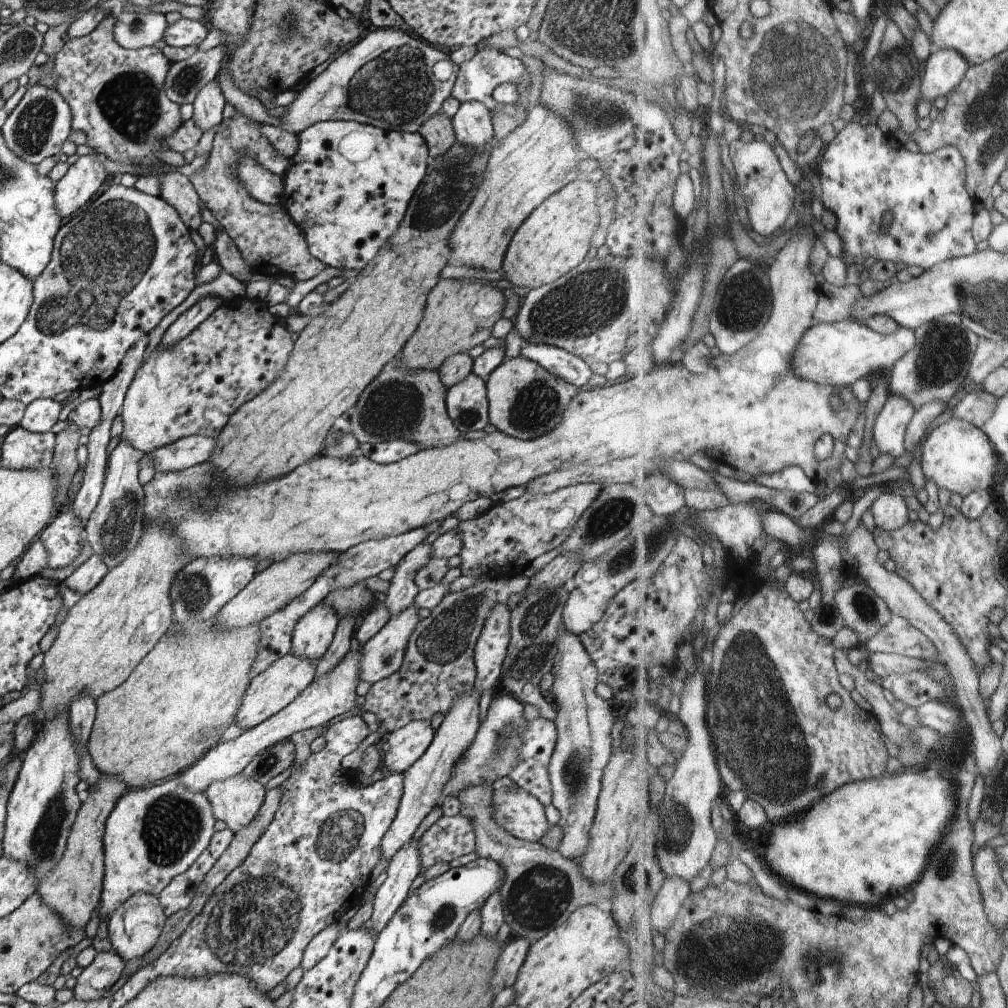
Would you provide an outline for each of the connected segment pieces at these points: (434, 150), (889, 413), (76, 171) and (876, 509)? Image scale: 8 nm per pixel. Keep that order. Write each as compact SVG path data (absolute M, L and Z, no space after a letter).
M442 110L422 123L418 131L428 145L430 157L440 156L457 141L453 120Z
M891 393L887 405L876 419L875 439L882 454L898 457L908 452L909 426L918 411L919 408L906 395Z
M98 153L79 156L64 177L55 183L55 205L61 217L82 208L104 184L106 176L108 173Z
M892 492L884 493L872 508L877 524L886 530L895 531L904 528L915 519L914 511L904 496Z

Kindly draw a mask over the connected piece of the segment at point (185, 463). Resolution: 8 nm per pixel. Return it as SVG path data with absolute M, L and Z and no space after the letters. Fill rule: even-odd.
M190 435L149 452L156 473L171 473L208 461L217 445L217 438Z

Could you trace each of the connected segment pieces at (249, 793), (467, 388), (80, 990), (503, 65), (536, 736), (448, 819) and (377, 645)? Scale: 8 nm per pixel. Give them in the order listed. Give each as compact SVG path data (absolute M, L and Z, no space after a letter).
M238 773L230 778L211 782L206 787L205 793L210 801L215 818L223 820L224 824L235 833L244 828L254 818L265 799L267 790L260 781L252 777L244 778L242 773Z
M474 373L446 391L446 410L460 433L482 430L489 423L489 406L484 397L486 392L485 380Z
M112 950L97 952L92 962L77 977L73 988L74 999L91 1001L105 995L123 974L124 965L123 958Z
M496 49L480 50L469 60L459 64L459 71L451 95L455 96L460 102L472 99L483 102L487 109L492 112L494 108L492 92L494 92L496 86L500 86L504 82L511 82L516 85L525 83L525 76L528 75L526 72L527 70L520 59L510 57L510 55Z
M538 717L525 726L522 738L521 758L508 779L533 794L545 806L552 800L547 768L556 744L557 726L554 721Z
M442 815L419 840L422 872L433 864L450 862L476 851L476 843L475 826L467 816Z
M410 603L404 611L390 617L388 622L367 640L361 653L361 682L373 685L394 674L402 666L405 650L413 630L420 622L418 607Z

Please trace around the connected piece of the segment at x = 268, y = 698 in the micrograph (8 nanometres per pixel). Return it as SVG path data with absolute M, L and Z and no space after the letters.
M288 653L275 660L265 671L258 673L250 681L242 704L239 706L235 722L242 728L252 728L268 720L285 706L288 706L315 678L318 662L308 657Z

